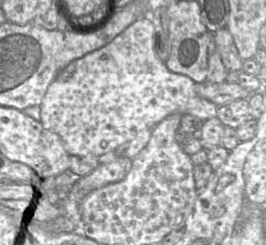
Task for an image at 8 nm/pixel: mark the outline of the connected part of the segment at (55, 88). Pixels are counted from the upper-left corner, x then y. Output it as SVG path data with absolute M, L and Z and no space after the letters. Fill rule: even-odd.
M140 18L104 47L72 61L52 81L40 104L40 122L46 129L57 133L61 137L65 149L70 155L87 159L96 159L103 155L113 155L116 149L133 140L140 132L152 130L153 127L172 114L192 115L203 121L217 116L218 106L198 95L197 83L188 76L171 72L166 67L165 62L157 54L156 43L157 34L155 25L148 18Z

